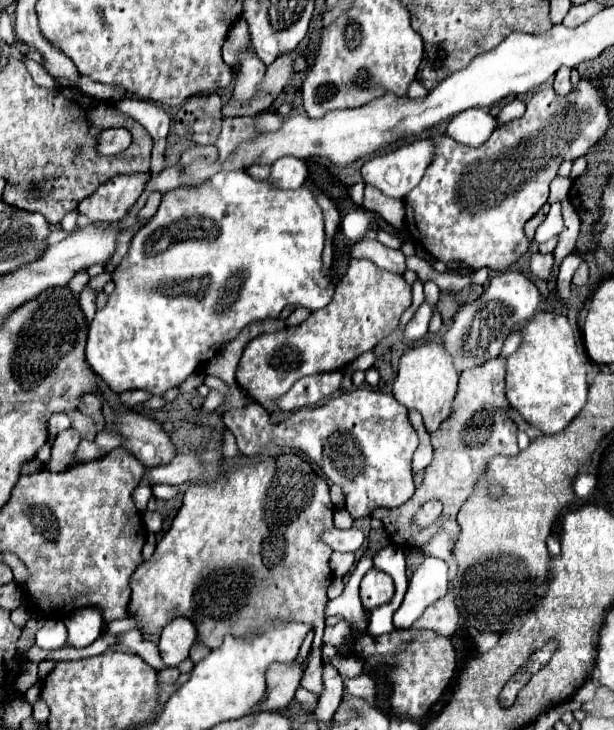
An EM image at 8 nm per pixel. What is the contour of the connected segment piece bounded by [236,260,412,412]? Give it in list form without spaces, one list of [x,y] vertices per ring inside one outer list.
[[[350,260],[348,272],[344,278],[338,282],[336,292],[332,302],[326,308],[314,310],[306,322],[300,326],[288,326],[280,332],[270,332],[270,334],[260,334],[258,338],[250,340],[248,346],[244,348],[244,354],[240,358],[240,364],[236,368],[236,382],[266,410],[276,412],[274,400],[288,392],[296,380],[320,372],[332,372],[340,370],[346,364],[350,364],[354,358],[360,354],[372,350],[382,338],[386,338],[392,330],[398,328],[402,312],[412,304],[412,288],[410,284],[402,278],[402,274],[392,274],[386,270],[376,268],[368,260]]]

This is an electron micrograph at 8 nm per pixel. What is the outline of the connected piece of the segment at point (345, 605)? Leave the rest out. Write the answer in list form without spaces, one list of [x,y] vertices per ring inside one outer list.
[[[368,550],[364,552],[364,556],[358,560],[354,572],[350,574],[350,580],[342,592],[340,598],[334,598],[328,602],[326,606],[326,616],[334,616],[334,614],[340,614],[346,622],[350,622],[352,626],[352,634],[356,638],[360,638],[366,628],[368,628],[368,622],[366,622],[366,608],[362,606],[360,602],[360,596],[358,596],[358,586],[360,586],[360,580],[362,576],[374,566],[372,558],[376,556],[376,552]]]

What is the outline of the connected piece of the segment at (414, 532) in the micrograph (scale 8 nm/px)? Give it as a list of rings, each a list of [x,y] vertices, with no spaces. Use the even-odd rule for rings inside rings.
[[[504,356],[490,360],[478,368],[464,370],[460,374],[460,386],[458,386],[458,394],[454,398],[454,410],[444,420],[444,426],[440,426],[440,430],[436,430],[436,434],[432,434],[434,458],[428,464],[428,468],[424,470],[424,480],[422,480],[420,488],[402,506],[376,508],[372,512],[372,518],[378,518],[384,522],[384,528],[388,530],[388,534],[396,546],[424,548],[424,544],[434,536],[440,522],[434,522],[428,528],[418,528],[412,518],[420,510],[420,506],[428,500],[438,500],[444,506],[440,520],[456,518],[460,506],[474,492],[476,482],[482,478],[486,464],[498,454],[514,456],[520,452],[518,450],[518,428],[508,414],[510,402],[506,398],[504,378],[506,378],[506,358]]]

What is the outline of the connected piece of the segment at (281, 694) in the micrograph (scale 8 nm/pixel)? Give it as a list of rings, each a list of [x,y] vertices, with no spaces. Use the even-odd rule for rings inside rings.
[[[294,660],[290,664],[272,662],[268,666],[268,672],[266,672],[268,690],[266,690],[264,702],[260,704],[260,712],[282,710],[290,704],[296,688],[300,686],[304,666],[306,666],[306,662],[300,662],[300,660]]]

